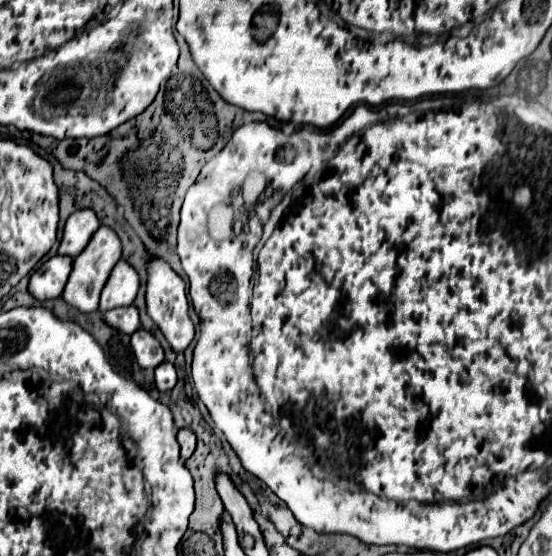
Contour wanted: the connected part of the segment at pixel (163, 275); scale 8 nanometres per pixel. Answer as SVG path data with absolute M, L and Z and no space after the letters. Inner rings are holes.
M153 259L149 263L149 281L147 281L147 313L149 317L159 325L163 331L165 339L171 343L173 351L181 353L187 349L187 345L193 341L195 329L189 317L189 305L187 305L187 295L185 295L185 283L183 279L163 261L163 259Z

